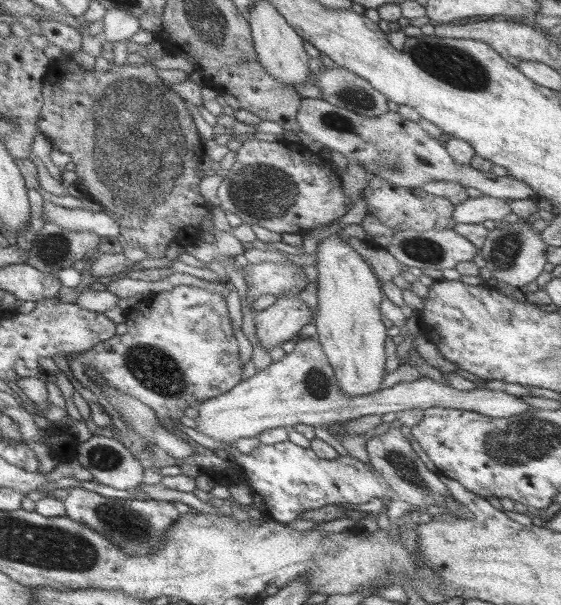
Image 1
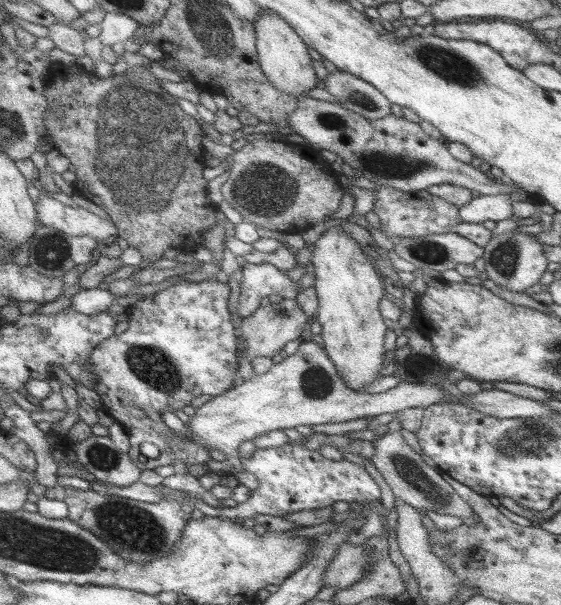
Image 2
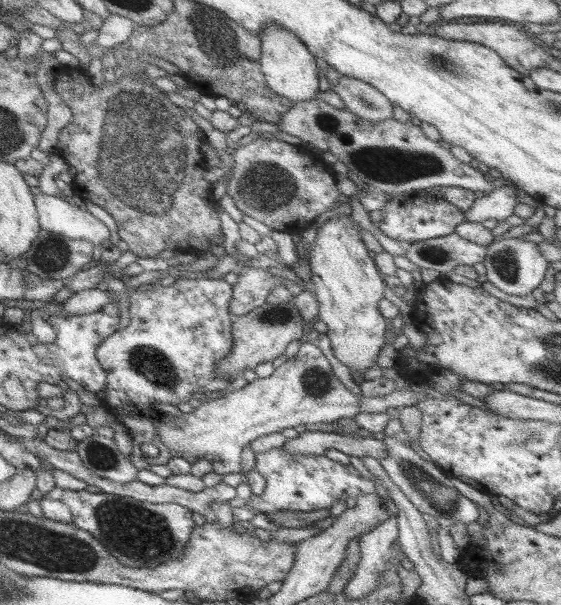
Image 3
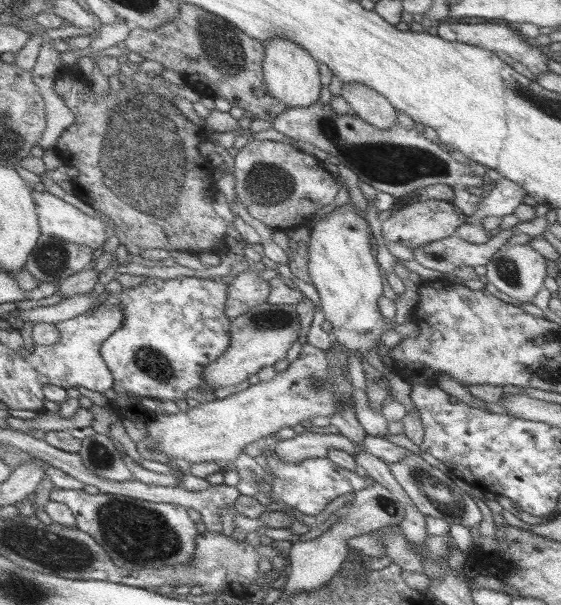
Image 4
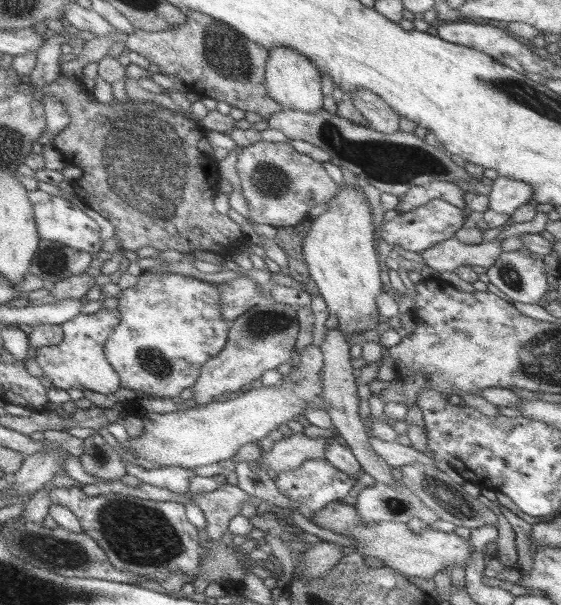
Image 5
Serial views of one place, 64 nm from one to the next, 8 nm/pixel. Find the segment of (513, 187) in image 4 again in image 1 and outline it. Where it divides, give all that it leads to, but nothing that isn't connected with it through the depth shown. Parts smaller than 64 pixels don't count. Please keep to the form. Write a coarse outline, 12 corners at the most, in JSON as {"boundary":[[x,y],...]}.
{"boundary":[[485,195],[454,205],[453,222],[510,219],[509,200]]}

